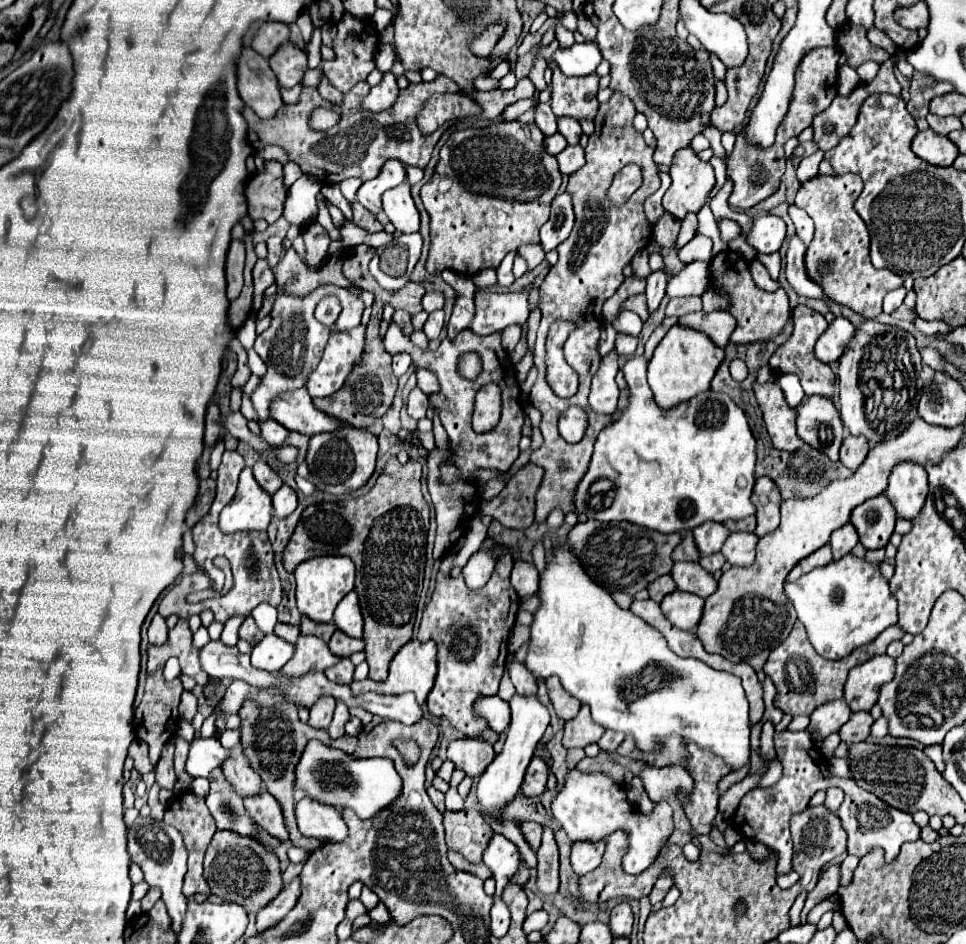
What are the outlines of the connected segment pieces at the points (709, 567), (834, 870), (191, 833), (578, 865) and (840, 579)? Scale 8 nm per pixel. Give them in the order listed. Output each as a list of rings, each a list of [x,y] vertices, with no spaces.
[[[714,553],[714,555],[708,555],[708,557],[702,557],[702,559],[700,559],[700,565],[702,565],[708,573],[720,571],[724,563],[726,563],[726,559],[724,559],[722,553]]]
[[[830,865],[830,867],[820,875],[816,887],[808,893],[808,899],[806,899],[804,909],[802,909],[800,914],[801,924],[806,923],[808,911],[810,911],[814,905],[818,905],[818,903],[824,901],[828,895],[832,895],[832,893],[838,891],[838,885],[840,885],[838,881],[840,881],[840,865]]]
[[[184,791],[184,793],[176,795],[172,805],[164,813],[164,823],[172,825],[180,831],[180,835],[184,837],[184,847],[188,849],[188,873],[186,873],[186,879],[184,879],[184,895],[190,897],[196,891],[204,891],[206,895],[210,895],[210,887],[202,877],[202,857],[204,857],[204,851],[208,849],[208,845],[212,841],[216,825],[214,825],[214,819],[212,819],[212,815],[206,807],[206,801],[198,795],[194,795],[192,791]]]
[[[600,839],[600,843],[574,843],[572,845],[572,867],[578,875],[594,871],[604,855],[606,839]]]
[[[850,553],[840,561],[812,569],[794,583],[786,583],[784,591],[806,627],[812,647],[824,659],[846,657],[856,647],[874,641],[886,627],[898,621],[896,599],[888,589],[888,581],[880,575],[878,565]]]

